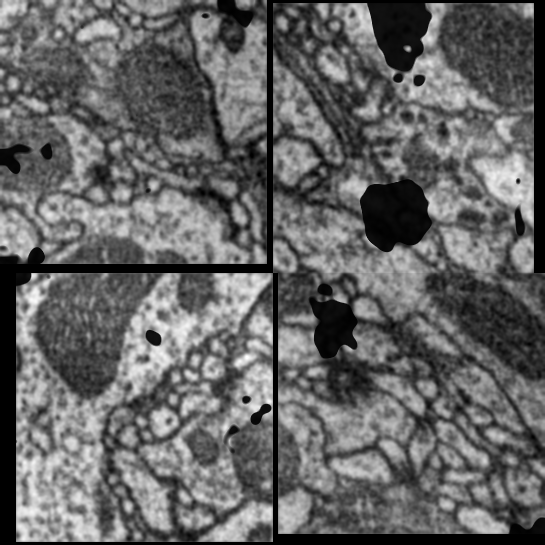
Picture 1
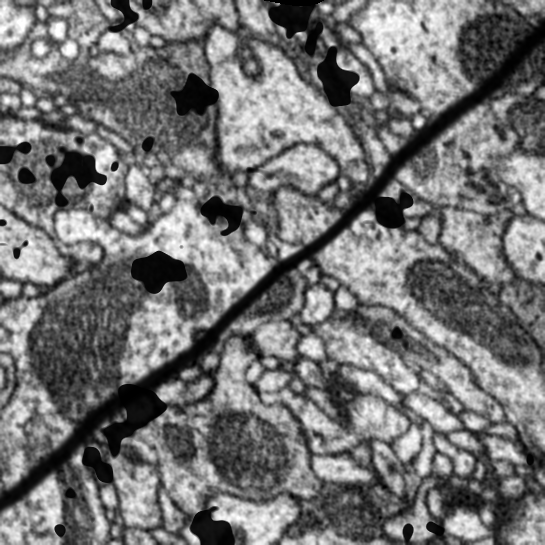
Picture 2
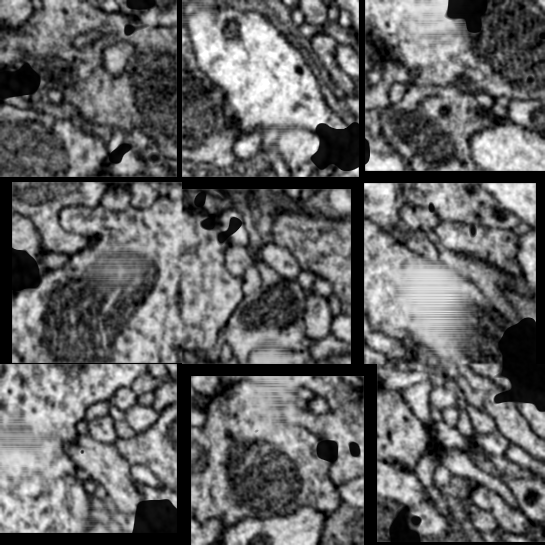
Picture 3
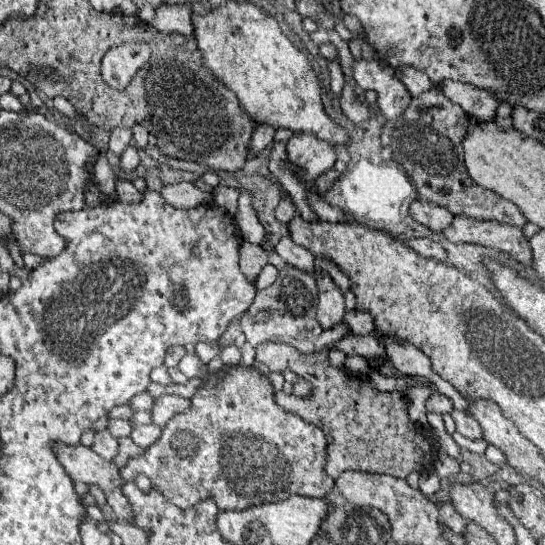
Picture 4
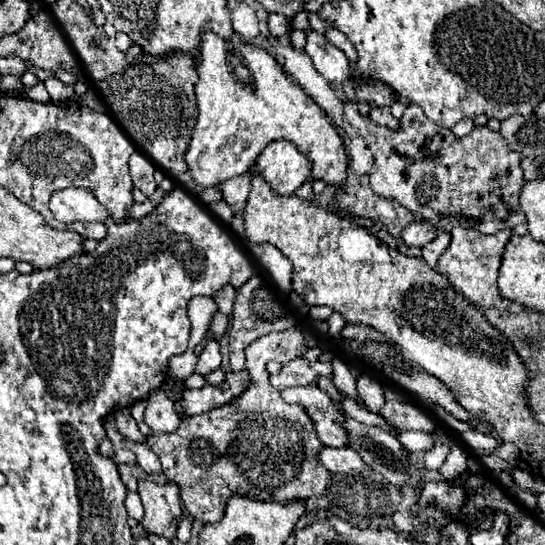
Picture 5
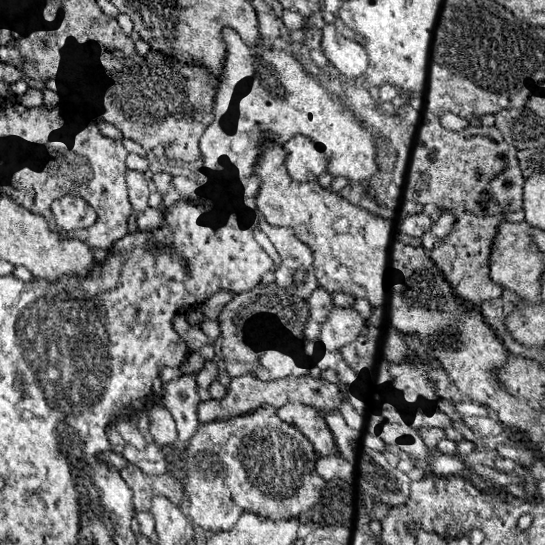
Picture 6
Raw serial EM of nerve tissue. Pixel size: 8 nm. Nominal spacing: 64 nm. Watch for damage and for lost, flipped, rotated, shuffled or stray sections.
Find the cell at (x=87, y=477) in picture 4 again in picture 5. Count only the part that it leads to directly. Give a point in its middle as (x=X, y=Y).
(x=163, y=512)

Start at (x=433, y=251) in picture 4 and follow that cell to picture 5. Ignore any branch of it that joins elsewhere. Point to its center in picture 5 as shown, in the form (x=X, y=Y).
(x=432, y=252)

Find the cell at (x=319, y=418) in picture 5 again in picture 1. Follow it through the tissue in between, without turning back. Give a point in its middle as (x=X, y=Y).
(x=361, y=415)

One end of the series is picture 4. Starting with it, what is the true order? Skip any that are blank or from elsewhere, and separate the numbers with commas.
4, 3, 1, 2, 5, 6

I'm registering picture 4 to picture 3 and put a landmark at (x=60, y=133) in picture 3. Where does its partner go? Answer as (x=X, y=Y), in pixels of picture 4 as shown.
(x=65, y=138)

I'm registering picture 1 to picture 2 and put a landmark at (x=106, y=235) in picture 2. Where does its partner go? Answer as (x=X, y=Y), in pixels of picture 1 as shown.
(x=89, y=213)

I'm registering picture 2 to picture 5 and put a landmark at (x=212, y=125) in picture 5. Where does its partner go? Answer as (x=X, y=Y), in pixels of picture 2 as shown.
(x=229, y=123)

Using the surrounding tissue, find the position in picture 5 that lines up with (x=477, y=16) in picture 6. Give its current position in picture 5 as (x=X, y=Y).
(x=481, y=22)

